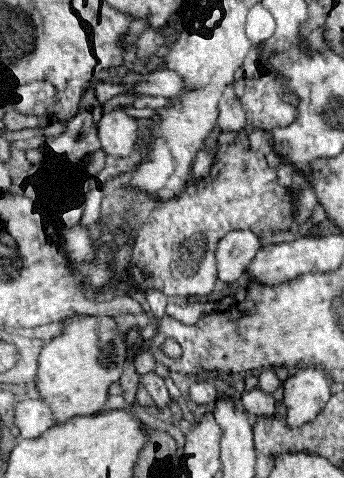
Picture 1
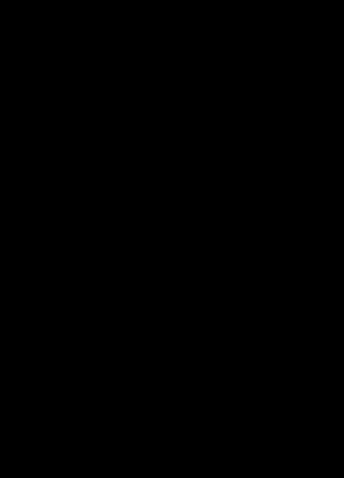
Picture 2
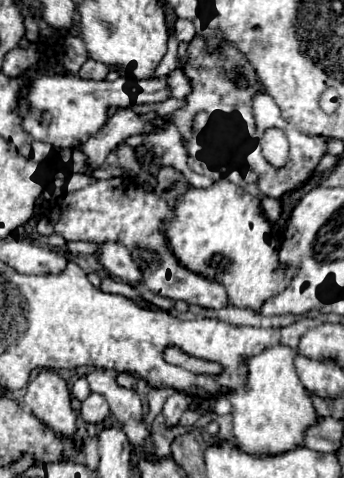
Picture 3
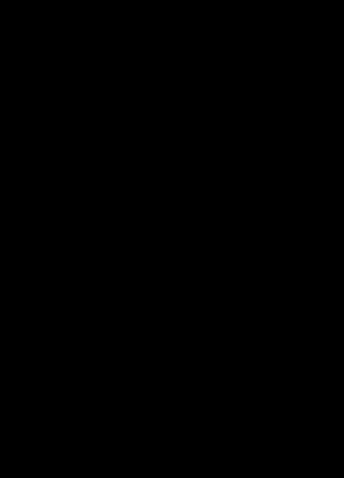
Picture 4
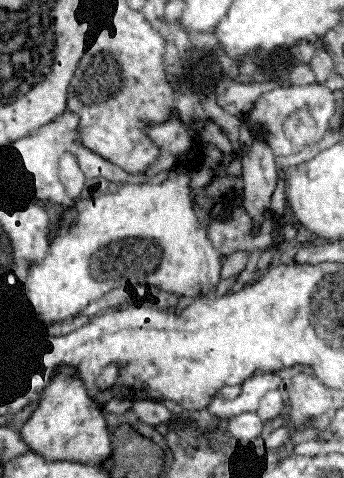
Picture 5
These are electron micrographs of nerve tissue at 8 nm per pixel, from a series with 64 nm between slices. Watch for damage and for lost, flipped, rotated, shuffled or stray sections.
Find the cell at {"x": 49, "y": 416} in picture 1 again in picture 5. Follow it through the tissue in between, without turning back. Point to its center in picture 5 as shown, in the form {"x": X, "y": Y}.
{"x": 7, "y": 444}

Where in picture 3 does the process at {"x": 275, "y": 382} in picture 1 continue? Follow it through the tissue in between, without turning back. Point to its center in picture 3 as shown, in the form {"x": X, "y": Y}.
{"x": 80, "y": 388}

